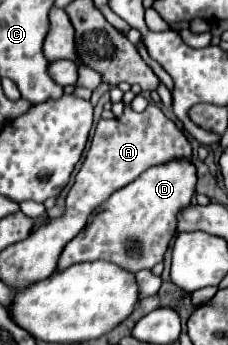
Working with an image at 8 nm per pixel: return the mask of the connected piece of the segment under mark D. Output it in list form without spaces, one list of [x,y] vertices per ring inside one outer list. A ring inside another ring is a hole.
[[[173,159],[163,165],[149,167],[133,183],[115,191],[101,205],[109,209],[97,209],[89,217],[83,231],[71,243],[65,245],[59,269],[65,269],[67,265],[75,265],[81,261],[103,259],[123,267],[129,273],[137,273],[141,269],[151,269],[153,265],[161,263],[169,247],[169,241],[175,235],[175,217],[183,207],[191,203],[191,197],[195,193],[195,183],[197,183],[197,171],[189,159]],[[131,237],[139,241],[143,257],[127,257],[125,243]]]

